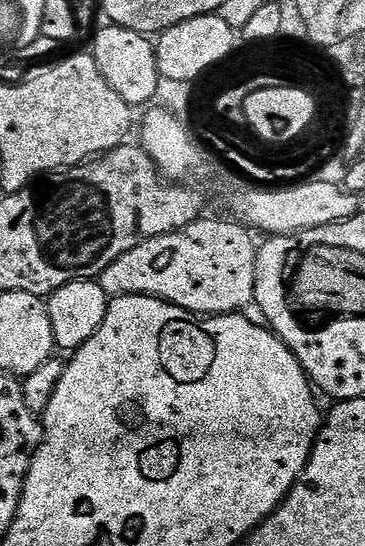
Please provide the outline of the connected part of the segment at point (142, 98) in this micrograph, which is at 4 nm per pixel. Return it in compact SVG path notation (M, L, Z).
M113 25L105 26L102 28L99 26L93 32L95 35L94 48L92 48L94 60L104 81L108 81L108 85L112 85L112 89L120 93L120 97L124 97L124 101L131 109L138 109L142 106L145 108L153 104L160 80L155 44L147 36L136 33L132 29Z

